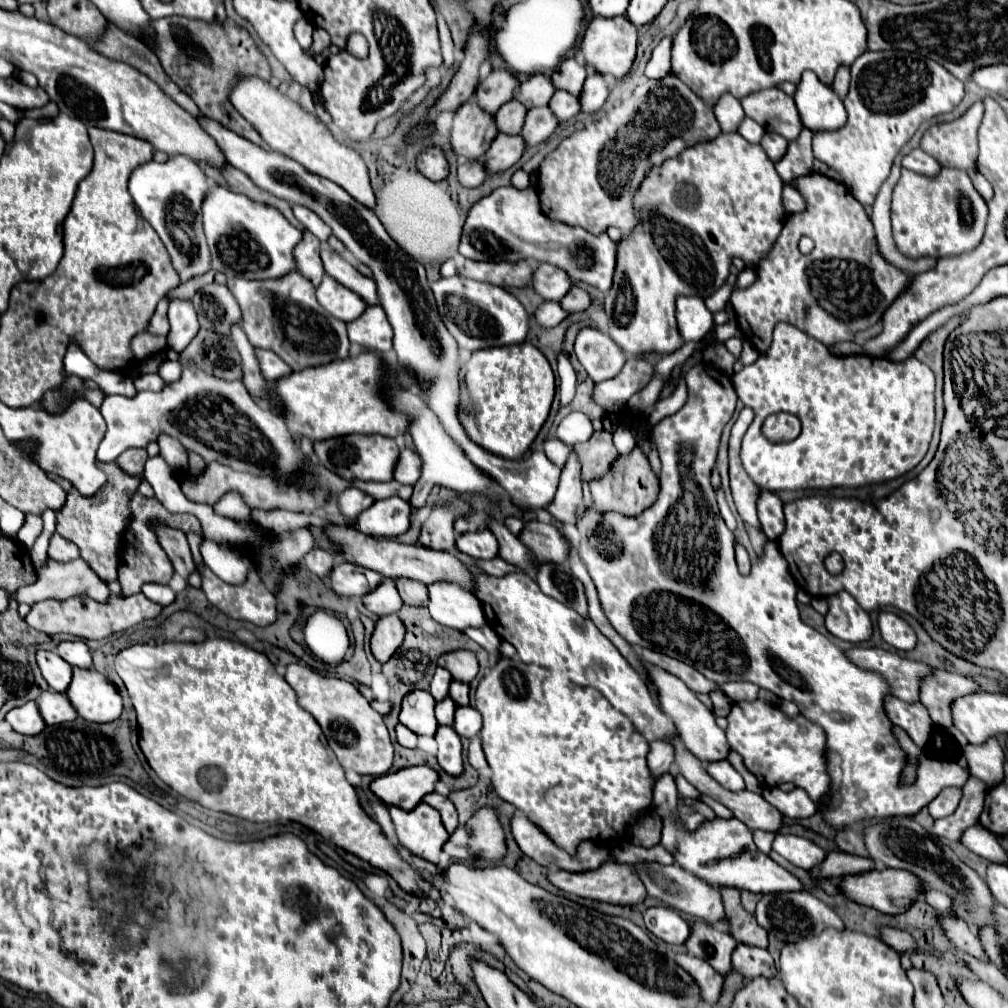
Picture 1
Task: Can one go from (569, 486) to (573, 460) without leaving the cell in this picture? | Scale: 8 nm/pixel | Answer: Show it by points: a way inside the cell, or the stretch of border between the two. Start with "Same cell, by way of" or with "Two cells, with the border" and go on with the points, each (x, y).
Same cell, by way of (570, 473)

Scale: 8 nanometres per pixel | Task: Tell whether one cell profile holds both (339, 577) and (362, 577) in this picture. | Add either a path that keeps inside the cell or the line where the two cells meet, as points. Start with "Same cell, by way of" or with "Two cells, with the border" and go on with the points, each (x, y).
Same cell, by way of (350, 580)

